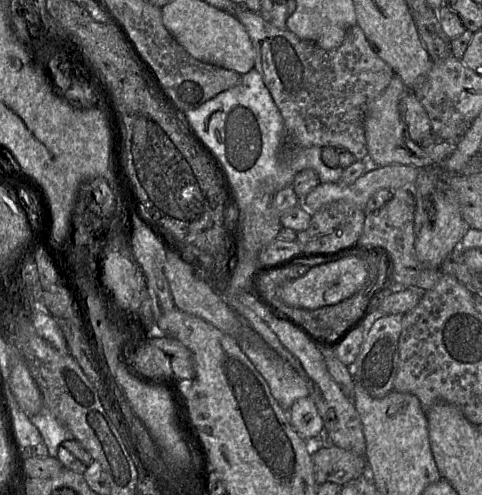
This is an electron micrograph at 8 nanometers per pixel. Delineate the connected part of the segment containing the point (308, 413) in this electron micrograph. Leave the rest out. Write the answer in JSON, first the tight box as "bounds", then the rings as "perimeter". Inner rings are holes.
{"bounds":[289,396,323,442],"perimeter":[[[310,396],[299,398],[292,404],[289,421],[295,431],[308,442],[314,442],[323,434],[323,418]]]}

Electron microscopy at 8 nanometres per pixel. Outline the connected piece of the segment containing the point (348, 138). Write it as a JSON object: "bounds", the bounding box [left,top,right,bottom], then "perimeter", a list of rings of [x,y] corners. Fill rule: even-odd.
{"bounds":[232,6,394,160],"perimeter":[[[244,6],[232,13],[246,28],[255,50],[254,69],[259,72],[280,111],[284,126],[285,148],[343,147],[356,160],[367,156],[364,118],[370,104],[389,85],[394,72],[373,50],[358,24],[346,33],[343,43],[334,50],[324,50],[313,42],[297,37],[289,30],[281,30],[266,22],[259,14]]]}

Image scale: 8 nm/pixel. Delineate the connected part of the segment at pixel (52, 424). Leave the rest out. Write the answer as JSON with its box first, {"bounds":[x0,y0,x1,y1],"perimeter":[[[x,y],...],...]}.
{"bounds":[30,406,75,457],"perimeter":[[[44,406],[38,414],[30,417],[30,421],[39,430],[49,457],[57,456],[62,442],[75,439],[73,434]]]}

